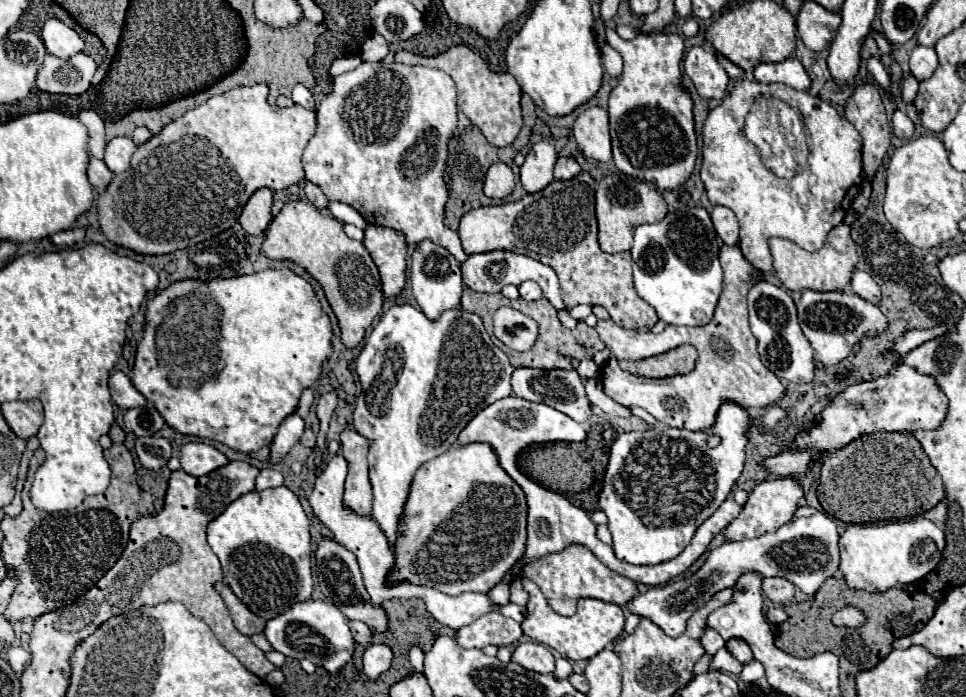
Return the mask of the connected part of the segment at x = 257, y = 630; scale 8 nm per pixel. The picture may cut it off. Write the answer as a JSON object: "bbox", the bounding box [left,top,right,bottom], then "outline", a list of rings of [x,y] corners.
{"bbox":[216,584,264,636],"outline":[[[216,584],[216,590],[222,594],[224,602],[228,604],[230,608],[230,614],[232,614],[232,620],[236,624],[236,628],[244,634],[244,636],[254,636],[254,634],[262,634],[264,632],[264,622],[252,614],[236,596],[234,592],[226,586],[226,584]]]}

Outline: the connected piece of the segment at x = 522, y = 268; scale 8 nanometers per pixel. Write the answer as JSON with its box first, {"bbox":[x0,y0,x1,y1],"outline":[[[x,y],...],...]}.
{"bbox":[462,250,564,310],"outline":[[[494,250],[494,252],[484,252],[484,254],[472,254],[462,262],[462,280],[464,284],[474,290],[474,292],[484,292],[484,294],[496,294],[500,292],[506,284],[514,284],[520,286],[524,280],[534,280],[536,284],[540,284],[540,288],[544,290],[544,296],[548,298],[548,302],[556,308],[556,310],[564,310],[564,302],[560,296],[560,284],[558,278],[554,274],[554,270],[550,266],[544,266],[542,262],[524,256],[524,254],[514,254],[514,252],[506,252],[506,250]]]}

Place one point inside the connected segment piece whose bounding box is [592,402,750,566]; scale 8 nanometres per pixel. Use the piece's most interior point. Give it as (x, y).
(660, 485)

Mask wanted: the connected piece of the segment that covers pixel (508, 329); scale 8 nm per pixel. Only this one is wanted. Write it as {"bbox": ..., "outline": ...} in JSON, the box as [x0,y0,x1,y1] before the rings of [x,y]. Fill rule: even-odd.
{"bbox":[494,306,538,352],"outline":[[[502,306],[494,312],[494,336],[516,352],[526,352],[538,338],[538,324],[516,308]]]}

